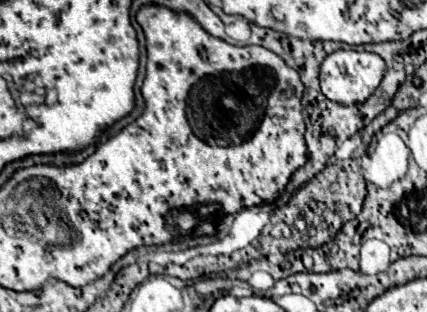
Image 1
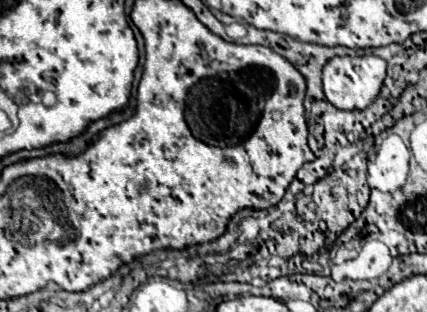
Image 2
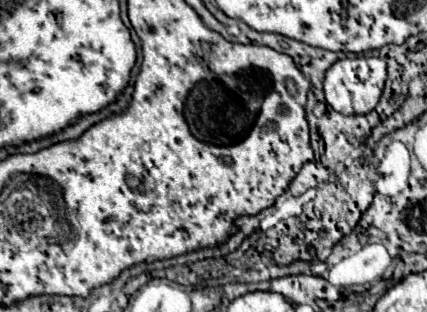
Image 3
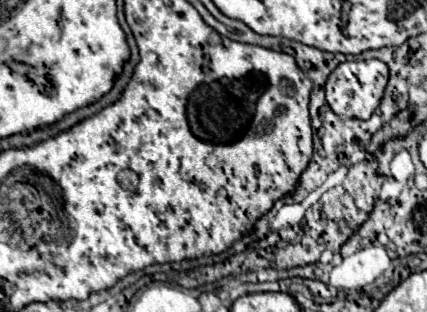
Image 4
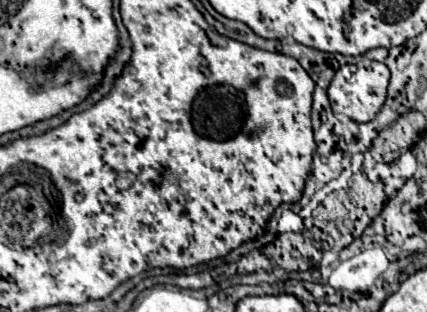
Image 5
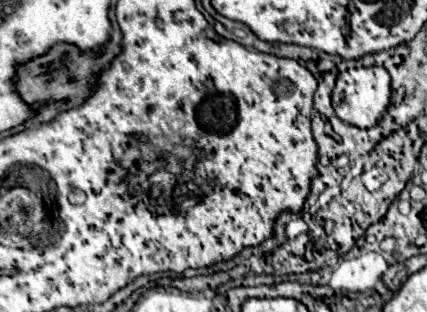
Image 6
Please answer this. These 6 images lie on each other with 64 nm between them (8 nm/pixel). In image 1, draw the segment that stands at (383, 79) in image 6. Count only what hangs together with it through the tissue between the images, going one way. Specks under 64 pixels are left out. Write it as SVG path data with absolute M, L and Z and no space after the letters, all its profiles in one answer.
M338 50L326 56L320 68L320 86L322 94L342 106L362 104L366 102L372 92L380 86L380 80L384 78L384 60L376 56L374 52L356 52L356 50Z

